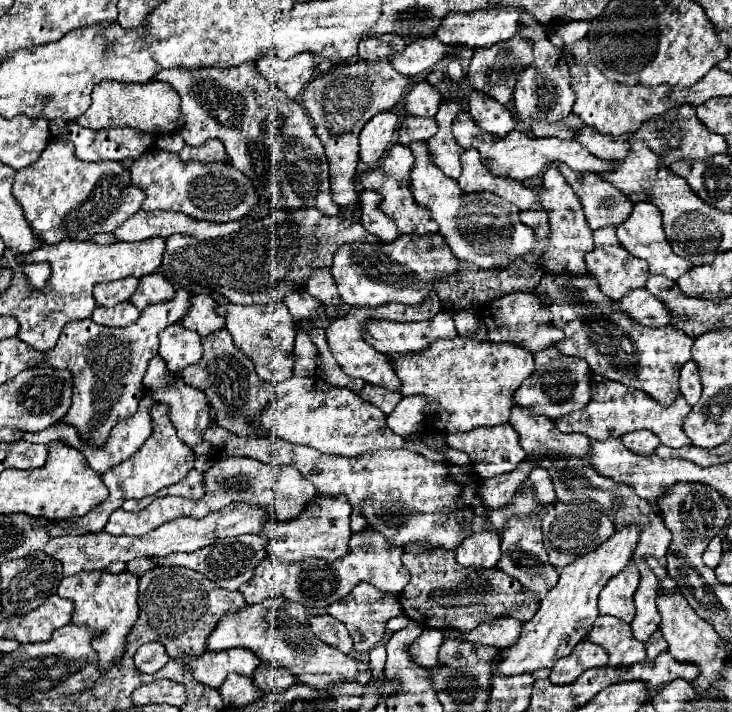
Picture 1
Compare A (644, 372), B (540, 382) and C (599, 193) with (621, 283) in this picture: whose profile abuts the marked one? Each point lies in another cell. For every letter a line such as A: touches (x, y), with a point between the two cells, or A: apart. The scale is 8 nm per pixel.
A: touches (598, 287)
B: apart
C: touches (604, 226)

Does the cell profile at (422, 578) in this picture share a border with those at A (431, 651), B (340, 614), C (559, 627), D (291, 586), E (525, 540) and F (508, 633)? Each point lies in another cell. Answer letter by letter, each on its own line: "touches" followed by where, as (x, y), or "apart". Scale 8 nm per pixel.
A: touches (435, 627)
B: touches (401, 605)
C: touches (534, 613)
D: touches (407, 571)
E: touches (511, 577)
F: touches (493, 618)

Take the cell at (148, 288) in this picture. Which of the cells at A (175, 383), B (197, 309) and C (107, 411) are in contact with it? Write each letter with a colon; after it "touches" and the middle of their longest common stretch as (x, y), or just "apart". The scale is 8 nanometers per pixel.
A: apart
B: apart
C: touches (161, 302)

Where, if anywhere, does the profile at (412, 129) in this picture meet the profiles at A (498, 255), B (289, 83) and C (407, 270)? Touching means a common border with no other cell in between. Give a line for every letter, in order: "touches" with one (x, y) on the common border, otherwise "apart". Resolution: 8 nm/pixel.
A: touches (416, 141)
B: apart
C: apart

